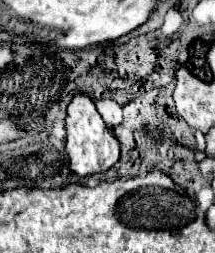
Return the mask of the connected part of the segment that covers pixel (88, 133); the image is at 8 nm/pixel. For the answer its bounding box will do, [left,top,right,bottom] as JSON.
[65,94,119,176]

